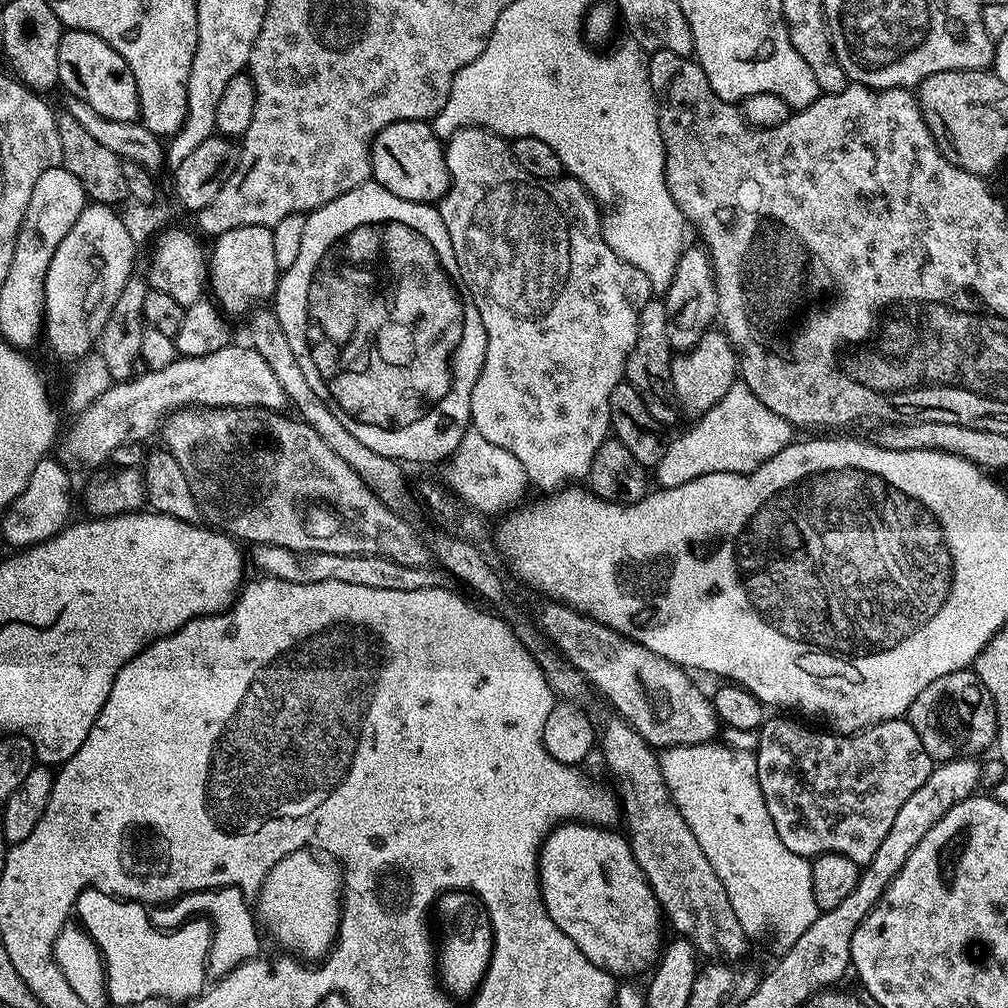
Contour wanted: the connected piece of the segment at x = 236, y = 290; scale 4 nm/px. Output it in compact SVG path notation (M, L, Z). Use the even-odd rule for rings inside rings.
M238 226L215 237L213 244L216 245L210 248L210 255L207 257L206 284L225 313L233 312L240 316L244 312L244 316L263 305L263 300L271 301L275 297L282 271L278 266L272 229L266 226Z

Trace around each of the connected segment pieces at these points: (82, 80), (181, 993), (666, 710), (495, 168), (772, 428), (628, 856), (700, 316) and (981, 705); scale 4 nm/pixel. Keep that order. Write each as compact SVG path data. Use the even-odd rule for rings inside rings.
M77 28L65 30L58 42L58 78L63 91L70 96L82 98L90 110L98 110L102 118L114 118L114 122L130 122L140 114L138 86L126 58L118 54L102 38Z
M97 888L78 894L74 916L102 957L106 969L106 996L116 1004L140 1004L143 1000L187 1002L206 987L208 951L212 926L203 918L193 918L175 930L161 930L148 917L148 908L131 900L119 900Z
M548 602L545 605L538 627L553 649L576 668L592 688L596 687L612 703L611 711L652 748L663 750L680 744L706 744L717 739L716 731L721 731L722 725L716 717L716 708L709 693L704 693L685 669L566 604Z
M459 128L446 142L444 149L446 166L448 167L448 193L438 201L440 217L446 222L446 230L450 234L450 242L454 246L454 258L458 258L458 270L462 270L462 282L466 282L466 290L471 294L474 306L478 306L478 314L482 318L482 326L486 330L486 358L482 370L478 374L478 382L474 386L474 394L470 394L471 427L482 438L494 442L494 446L502 446L502 450L510 450L518 462L522 462L522 470L526 470L529 485L533 489L541 488L541 493L551 494L575 485L587 477L594 462L594 454L598 446L610 436L610 390L624 380L626 358L638 338L638 314L648 300L653 299L652 283L642 270L630 266L610 246L604 237L602 212L597 201L593 200L591 191L579 180L561 178L559 180L539 180L528 176L522 166L512 156L509 141L489 128Z
M743 382L733 384L731 390L693 424L696 425L689 432L682 433L665 447L662 462L654 469L654 480L659 487L673 488L702 474L753 472L794 440L793 425L774 414L774 410L766 410Z
M583 822L557 824L538 853L540 897L554 926L594 966L616 978L632 978L635 972L647 973L659 961L666 920L635 861L628 836L612 831L616 830Z
M703 246L685 247L678 258L678 266L674 270L674 278L670 286L662 293L666 306L668 321L666 334L673 350L693 348L717 323L718 320L718 290L716 275L712 269L712 260L708 257L708 249Z
M965 670L963 672L951 672L942 674L942 678L934 678L918 698L908 708L906 718L918 730L918 738L922 738L922 744L933 761L943 762L945 760L963 760L965 758L976 758L987 748L991 749L996 742L996 707L990 690L981 682L975 671Z

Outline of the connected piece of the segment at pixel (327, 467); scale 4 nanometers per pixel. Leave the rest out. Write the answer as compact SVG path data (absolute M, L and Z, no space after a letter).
M187 406L177 408L164 420L162 424L162 436L164 432L164 444L167 455L172 456L178 462L182 474L186 474L188 488L196 500L196 507L205 516L209 525L215 526L219 531L235 538L237 541L249 540L249 545L273 544L279 548L285 548L291 552L321 552L322 554L350 554L351 556L381 556L390 558L390 562L398 562L402 566L425 567L429 563L430 553L425 537L420 537L406 521L400 517L401 513L395 508L388 508L372 492L366 484L336 454L326 446L314 432L310 425L299 419L287 420L279 411L268 411L264 408L205 408L203 406Z

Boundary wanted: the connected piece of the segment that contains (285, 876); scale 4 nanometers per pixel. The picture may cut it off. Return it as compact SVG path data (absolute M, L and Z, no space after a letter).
M308 848L286 854L286 858L277 862L265 878L258 899L259 923L265 933L268 931L288 951L285 953L308 962L320 962L332 951L340 934L342 911L342 869L339 863L321 858Z

